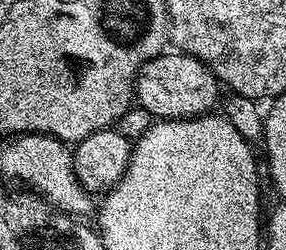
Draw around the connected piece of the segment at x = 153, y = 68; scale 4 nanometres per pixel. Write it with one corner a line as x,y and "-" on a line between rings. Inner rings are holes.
164,52
151,58
139,69
135,84
135,97
138,105
151,113
152,119
198,118
210,114
220,105
221,83
214,72
204,62
192,54

